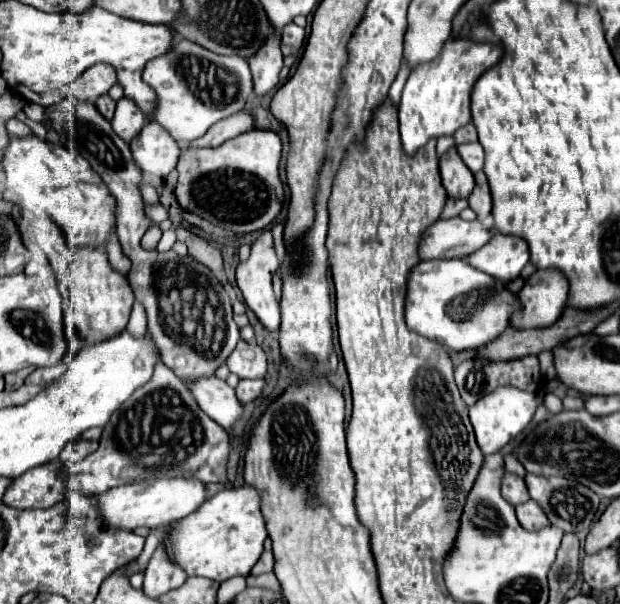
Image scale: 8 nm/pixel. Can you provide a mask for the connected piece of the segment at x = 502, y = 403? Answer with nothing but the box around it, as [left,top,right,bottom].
[470,387,542,455]

